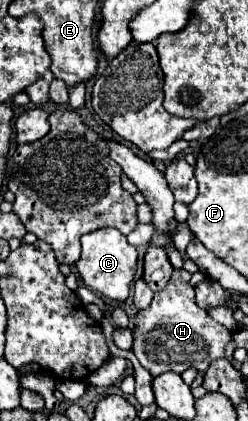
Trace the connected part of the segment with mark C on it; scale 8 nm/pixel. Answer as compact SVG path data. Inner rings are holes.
M100 228L82 236L82 256L76 262L78 274L86 288L104 294L106 298L124 302L130 292L130 282L136 274L136 248L126 240L126 236L116 228Z

